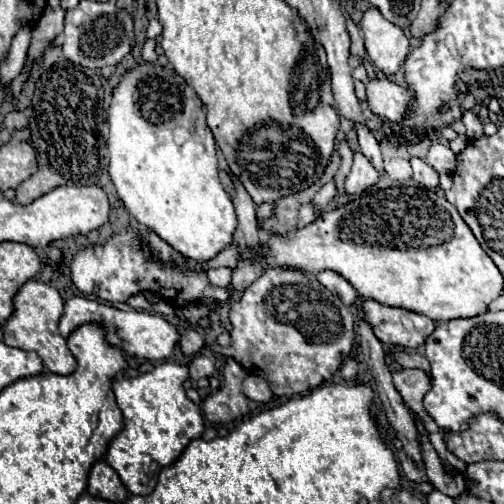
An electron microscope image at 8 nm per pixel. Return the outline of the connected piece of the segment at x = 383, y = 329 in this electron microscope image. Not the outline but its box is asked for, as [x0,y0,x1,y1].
[364,298,434,348]

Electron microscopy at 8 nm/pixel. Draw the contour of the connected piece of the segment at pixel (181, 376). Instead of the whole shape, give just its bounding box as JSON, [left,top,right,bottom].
[106,364,204,494]

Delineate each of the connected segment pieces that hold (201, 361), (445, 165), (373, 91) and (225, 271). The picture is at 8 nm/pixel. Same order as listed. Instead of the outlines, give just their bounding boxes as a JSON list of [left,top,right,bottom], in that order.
[[190,354,214,380],[426,142,456,174],[366,74,408,120],[206,268,232,286]]

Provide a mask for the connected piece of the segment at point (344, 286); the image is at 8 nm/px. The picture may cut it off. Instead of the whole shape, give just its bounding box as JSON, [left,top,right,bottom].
[316,270,356,304]

